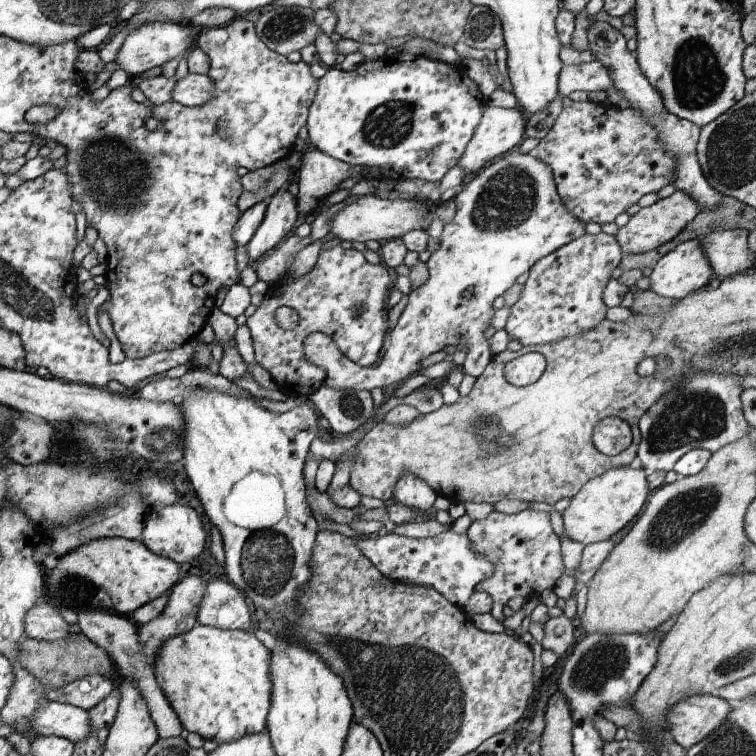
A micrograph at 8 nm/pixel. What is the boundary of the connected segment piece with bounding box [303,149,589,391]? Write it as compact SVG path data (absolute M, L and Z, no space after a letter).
M519 149L510 151L504 158L497 159L490 166L466 180L464 190L458 193L456 214L451 222L443 226L440 236L440 248L430 256L426 263L429 278L425 284L409 294L408 302L400 314L396 327L389 332L384 358L376 366L362 368L338 350L334 340L322 333L312 333L304 342L308 362L327 371L325 385L332 390L367 390L376 387L398 387L407 378L422 370L421 361L444 350L446 346L466 346L468 348L464 371L478 378L494 358L491 345L484 336L484 330L490 326L494 316L494 300L504 294L520 274L528 272L532 266L556 250L583 237L589 224L580 222L566 204L558 191L555 172L542 158L533 152L521 153Z

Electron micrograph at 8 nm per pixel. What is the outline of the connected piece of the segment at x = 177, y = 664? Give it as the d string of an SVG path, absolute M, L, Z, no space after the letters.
M197 623L188 632L168 638L155 655L153 671L158 686L162 688L186 733L196 732L205 740L216 739L218 743L226 743L264 730L272 698L272 654L258 638L254 638L254 631L222 630Z

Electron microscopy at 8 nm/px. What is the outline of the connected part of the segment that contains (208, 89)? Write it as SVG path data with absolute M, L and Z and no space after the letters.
M188 73L182 80L175 80L172 101L187 107L204 106L214 98L216 84L208 75Z

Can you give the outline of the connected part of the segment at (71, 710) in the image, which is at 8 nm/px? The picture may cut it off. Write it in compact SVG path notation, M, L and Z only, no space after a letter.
M58 701L44 702L32 721L32 732L36 736L56 735L68 738L73 743L90 737L92 729L88 710Z

